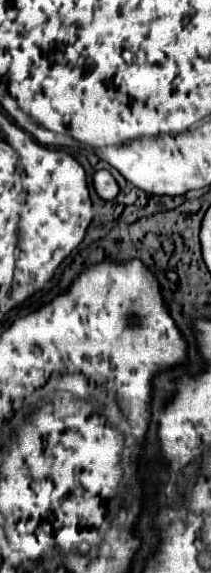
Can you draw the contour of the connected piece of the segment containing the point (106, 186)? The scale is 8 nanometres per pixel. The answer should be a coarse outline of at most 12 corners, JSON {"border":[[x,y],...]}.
{"border":[[107,170],[93,176],[95,194],[113,200],[119,194],[115,178]]}

